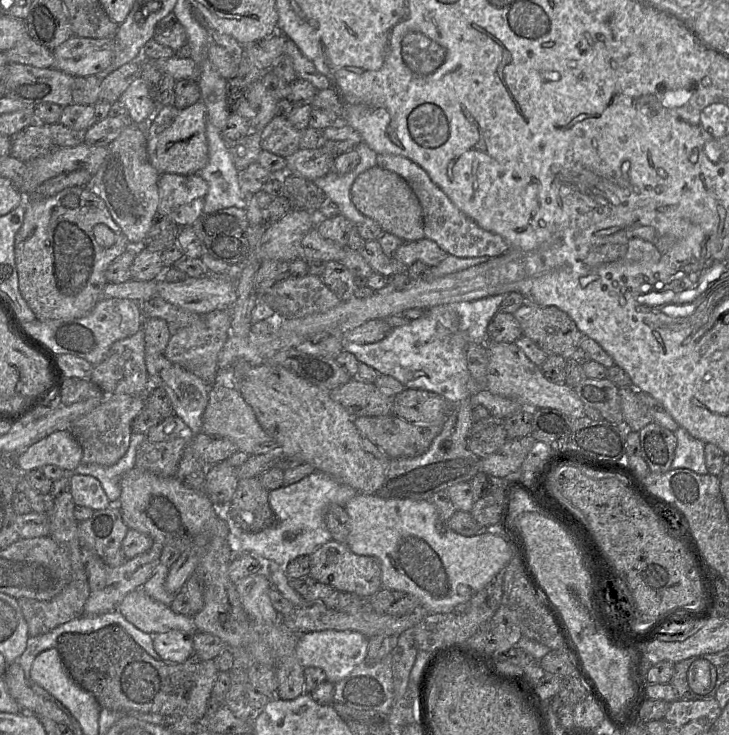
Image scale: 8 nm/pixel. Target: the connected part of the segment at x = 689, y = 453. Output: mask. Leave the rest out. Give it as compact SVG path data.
M679 427L674 434L677 446L671 469L687 468L697 474L708 474L704 453L705 443L692 437L682 427Z

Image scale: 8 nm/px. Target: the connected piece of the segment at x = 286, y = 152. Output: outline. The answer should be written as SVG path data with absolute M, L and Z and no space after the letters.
M276 115L260 133L261 148L287 158L300 149L301 132L288 118Z

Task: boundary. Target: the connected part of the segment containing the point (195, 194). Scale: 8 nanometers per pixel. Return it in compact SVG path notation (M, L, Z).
M162 173L158 179L158 216L172 220L179 227L192 226L203 213L207 192L208 184L198 173L189 175Z

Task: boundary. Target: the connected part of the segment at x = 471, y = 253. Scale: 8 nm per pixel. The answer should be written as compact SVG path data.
M377 154L376 160L379 167L398 174L408 183L422 208L424 238L434 241L447 254L460 258L498 257L509 250L509 245L501 236L482 229L459 210L419 165L400 155Z

